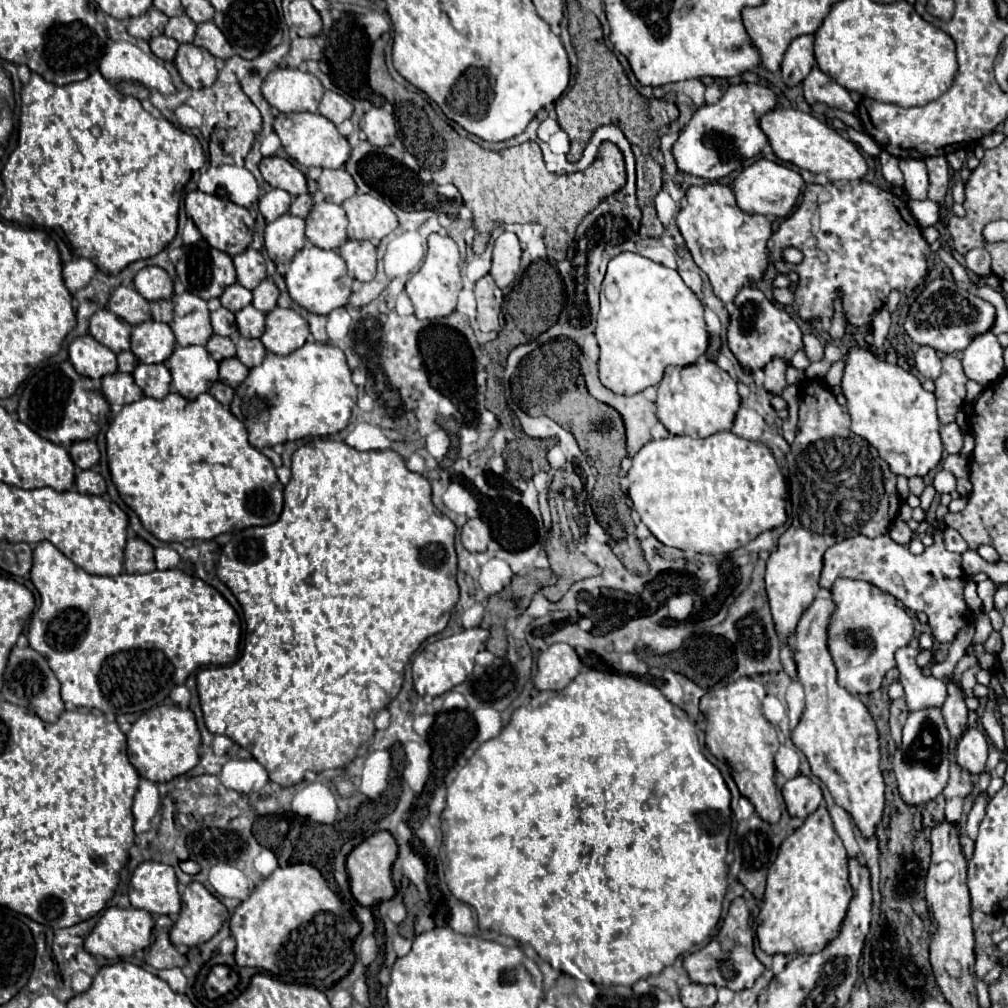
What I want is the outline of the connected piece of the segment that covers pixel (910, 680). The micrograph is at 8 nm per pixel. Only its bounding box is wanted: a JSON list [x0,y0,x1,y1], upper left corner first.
[896,644,946,710]

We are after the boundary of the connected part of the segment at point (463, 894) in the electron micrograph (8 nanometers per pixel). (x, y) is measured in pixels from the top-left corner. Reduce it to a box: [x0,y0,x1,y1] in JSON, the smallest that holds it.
[440,670,732,986]

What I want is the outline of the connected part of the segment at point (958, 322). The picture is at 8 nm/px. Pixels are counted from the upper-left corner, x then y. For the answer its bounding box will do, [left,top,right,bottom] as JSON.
[904,280,994,352]

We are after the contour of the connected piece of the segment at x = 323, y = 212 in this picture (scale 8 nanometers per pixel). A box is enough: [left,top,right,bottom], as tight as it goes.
[306,200,348,250]

